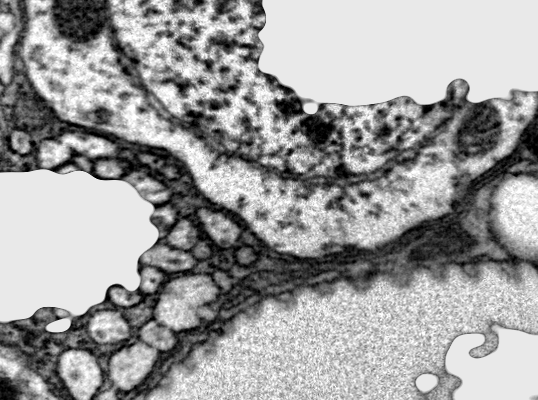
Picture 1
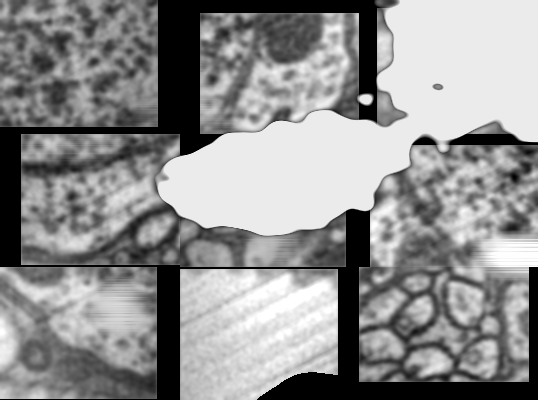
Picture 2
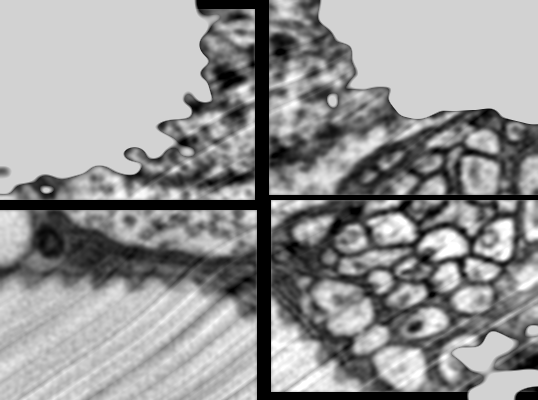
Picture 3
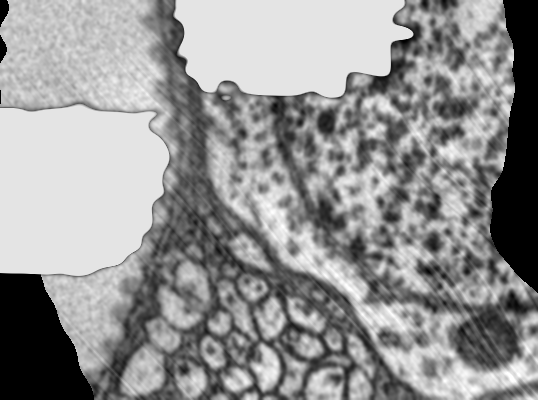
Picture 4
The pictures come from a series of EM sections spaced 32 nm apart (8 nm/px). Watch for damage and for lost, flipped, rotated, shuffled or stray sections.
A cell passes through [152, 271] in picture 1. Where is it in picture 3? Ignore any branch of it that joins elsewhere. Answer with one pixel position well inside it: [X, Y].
[381, 281]

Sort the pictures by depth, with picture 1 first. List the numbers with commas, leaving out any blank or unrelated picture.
1, 4, 3, 2

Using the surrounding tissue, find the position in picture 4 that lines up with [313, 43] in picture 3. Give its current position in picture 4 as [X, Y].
[426, 180]

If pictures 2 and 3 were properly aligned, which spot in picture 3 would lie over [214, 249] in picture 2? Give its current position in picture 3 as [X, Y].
[403, 355]

